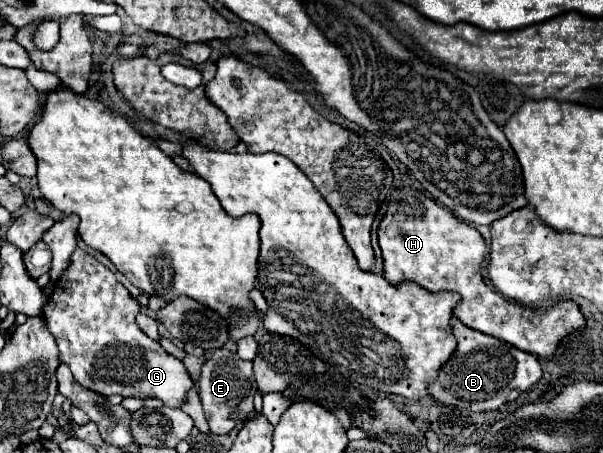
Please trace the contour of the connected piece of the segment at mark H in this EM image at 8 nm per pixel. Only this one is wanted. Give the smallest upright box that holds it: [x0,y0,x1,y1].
[378,188,586,358]

